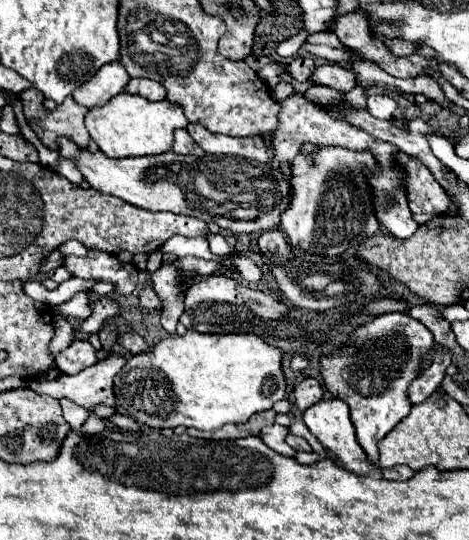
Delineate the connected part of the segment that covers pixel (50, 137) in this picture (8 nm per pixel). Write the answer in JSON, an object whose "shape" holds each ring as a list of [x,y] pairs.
{"shape":[[[35,88],[21,92],[19,100],[23,104],[27,124],[49,150],[59,150],[59,136],[67,136],[79,146],[89,144],[89,132],[83,124],[87,108],[79,106],[71,96],[67,96],[65,102],[59,104],[55,110],[47,110],[43,106],[43,94]]]}

